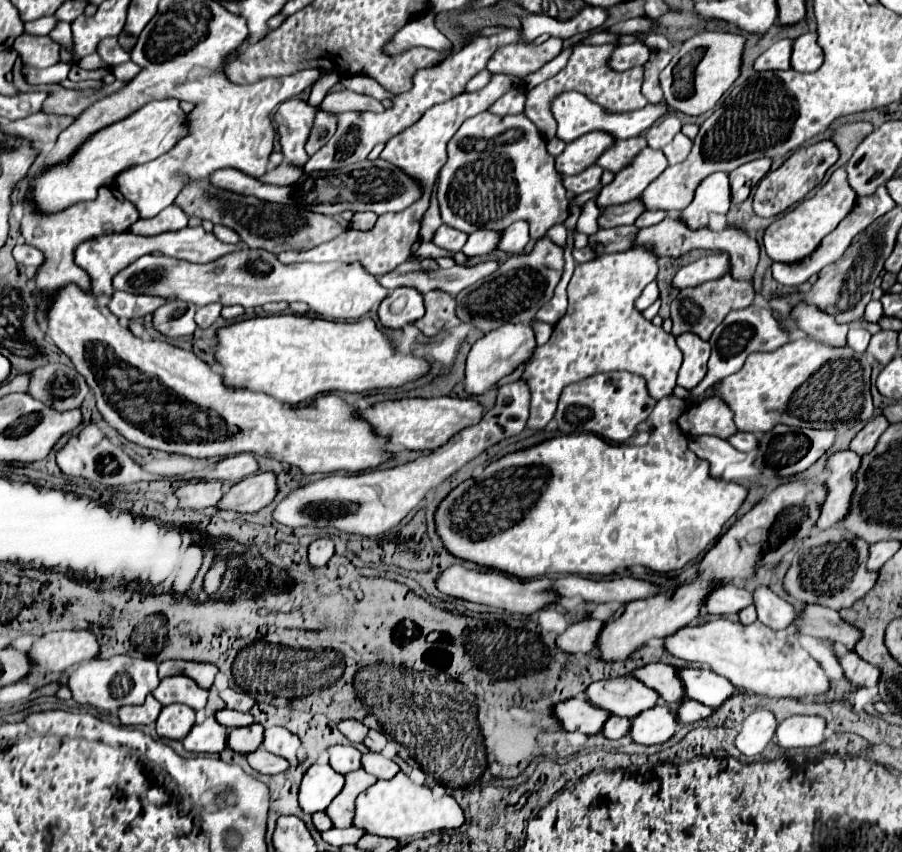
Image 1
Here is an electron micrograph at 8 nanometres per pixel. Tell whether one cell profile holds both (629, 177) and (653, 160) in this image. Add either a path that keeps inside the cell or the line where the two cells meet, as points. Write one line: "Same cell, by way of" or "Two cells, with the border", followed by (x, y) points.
Same cell, by way of (641, 169)

